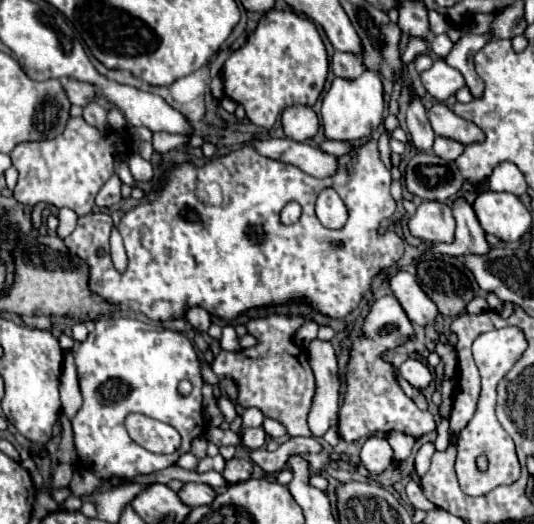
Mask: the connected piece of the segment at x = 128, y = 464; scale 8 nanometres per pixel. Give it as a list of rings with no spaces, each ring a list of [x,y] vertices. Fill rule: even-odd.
[[[100,318],[96,320],[94,330],[88,334],[88,340],[80,344],[76,352],[76,366],[78,366],[78,378],[80,378],[80,390],[84,396],[84,404],[78,410],[78,414],[72,418],[74,428],[74,444],[80,454],[82,464],[90,466],[100,478],[108,480],[110,476],[120,478],[132,478],[136,474],[148,474],[156,470],[164,470],[172,466],[178,456],[184,452],[190,452],[190,442],[200,434],[206,432],[208,424],[202,414],[202,376],[200,376],[200,362],[196,356],[196,350],[192,342],[174,330],[144,330],[140,328],[140,321],[135,318]],[[190,380],[194,390],[190,396],[178,394],[178,382]],[[132,412],[140,412],[144,416],[152,416],[154,420],[166,422],[174,426],[182,436],[182,448],[172,454],[154,454],[138,444],[128,436],[124,428],[124,418]]]

